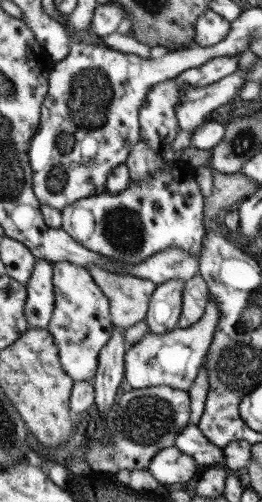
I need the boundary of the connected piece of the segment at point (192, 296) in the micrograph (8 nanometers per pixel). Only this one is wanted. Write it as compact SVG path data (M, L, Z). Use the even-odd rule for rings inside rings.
M199 275L184 281L184 294L182 294L182 309L178 327L186 328L187 326L197 323L208 305L210 291L206 281Z

